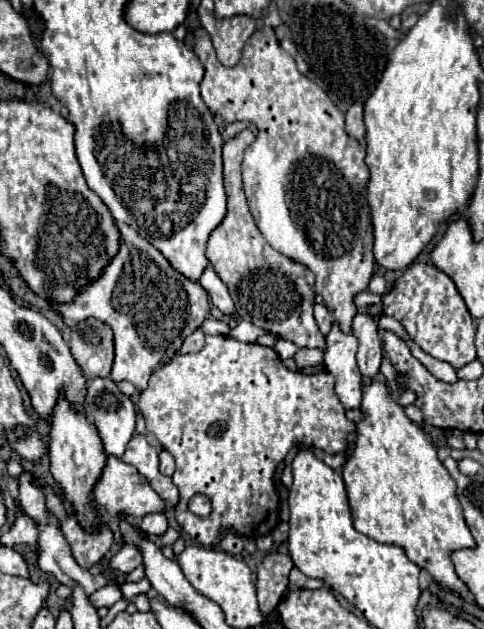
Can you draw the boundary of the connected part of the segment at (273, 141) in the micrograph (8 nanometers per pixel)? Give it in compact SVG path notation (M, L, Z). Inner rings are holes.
M201 27L195 31L195 55L205 67L201 97L207 107L215 115L221 115L227 123L251 121L257 127L257 137L243 157L243 189L259 231L271 247L297 263L303 263L315 273L315 293L323 295L325 305L333 311L335 321L343 327L343 331L351 331L351 319L355 315L353 297L355 293L367 289L375 271L373 223L367 203L369 169L365 165L365 147L357 139L345 135L343 113L315 81L297 71L295 61L281 49L271 27L251 35L243 47L243 57L235 67L223 67L219 63L211 39Z

